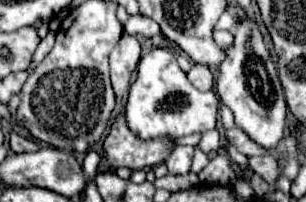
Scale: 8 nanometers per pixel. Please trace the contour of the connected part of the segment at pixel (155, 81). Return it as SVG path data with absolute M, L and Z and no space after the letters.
M151 49L141 57L137 79L131 85L129 101L125 107L127 125L137 137L149 141L205 133L215 129L217 111L219 99L215 91L199 91L197 87L193 87L187 75L179 69L177 59L169 49Z

